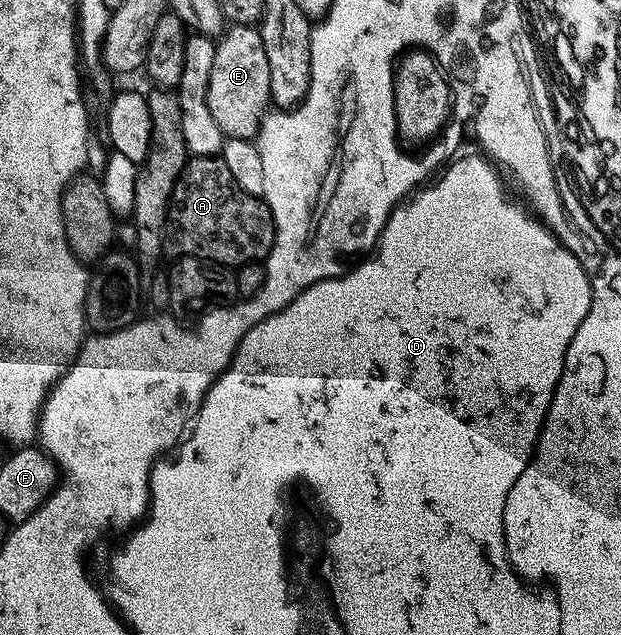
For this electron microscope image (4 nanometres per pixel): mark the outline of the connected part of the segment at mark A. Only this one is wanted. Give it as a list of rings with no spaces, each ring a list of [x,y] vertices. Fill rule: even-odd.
[[[191,155],[171,190],[165,251],[174,258],[195,256],[212,264],[239,266],[265,261],[273,245],[274,216],[266,201],[245,192],[217,155]]]

